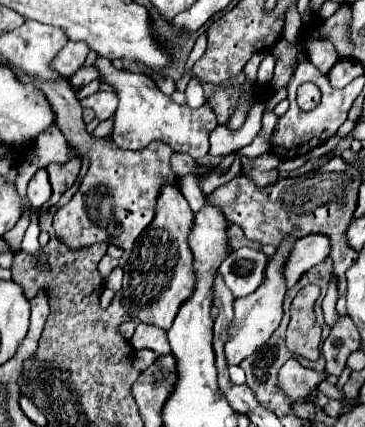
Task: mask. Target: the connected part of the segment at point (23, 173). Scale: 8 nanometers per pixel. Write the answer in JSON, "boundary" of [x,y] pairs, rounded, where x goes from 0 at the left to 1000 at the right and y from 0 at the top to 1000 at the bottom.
{"boundary":[[[159,300],[126,304],[126,314],[115,314],[104,323],[104,333],[93,333],[93,342],[71,361],[71,370],[55,379],[49,422],[44,422],[44,450],[55,454],[66,487],[88,492],[77,459],[71,459],[71,436],[82,426],[82,417],[93,412],[93,403],[104,393],[132,389],[137,379],[181,379],[186,365],[203,365],[203,356]]]}

